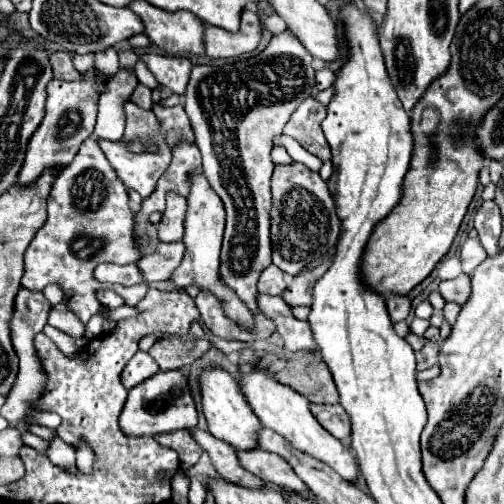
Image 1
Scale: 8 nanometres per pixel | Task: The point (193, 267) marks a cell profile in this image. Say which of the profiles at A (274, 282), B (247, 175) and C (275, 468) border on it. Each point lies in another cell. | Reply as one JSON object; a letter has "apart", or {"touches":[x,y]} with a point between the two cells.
{"A":"apart","B":{"touches":[220,266]},"C":"apart"}

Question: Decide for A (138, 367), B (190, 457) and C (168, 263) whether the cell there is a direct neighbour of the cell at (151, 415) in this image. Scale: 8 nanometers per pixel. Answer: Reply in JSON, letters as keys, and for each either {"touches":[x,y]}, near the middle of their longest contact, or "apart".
{"A":{"touches":[143,380]},"B":{"touches":[171,432]},"C":"apart"}

